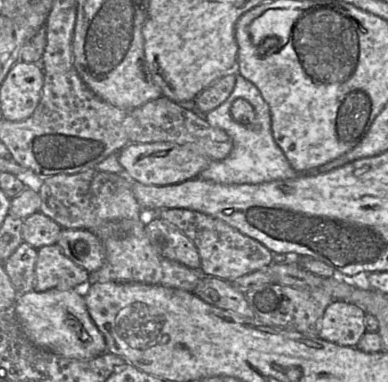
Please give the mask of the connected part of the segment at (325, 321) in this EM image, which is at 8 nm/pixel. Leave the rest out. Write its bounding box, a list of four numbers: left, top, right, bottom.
[318,300,365,347]

